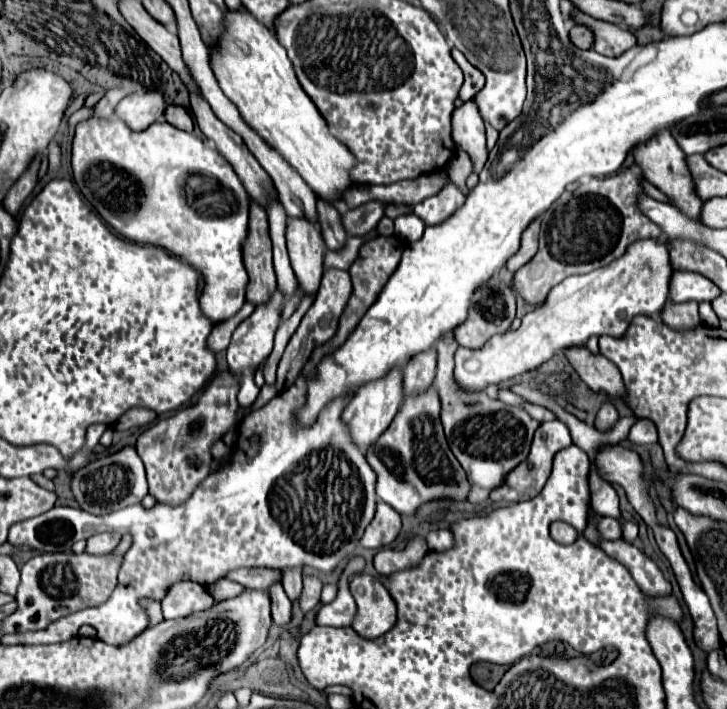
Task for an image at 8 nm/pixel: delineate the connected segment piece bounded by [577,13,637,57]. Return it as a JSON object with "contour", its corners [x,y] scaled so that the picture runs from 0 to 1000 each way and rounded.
{"contour":[[[805,18],[794,21],[794,32],[816,38],[816,49],[818,49],[816,69],[821,75],[827,75],[827,78],[849,80],[849,78],[854,78],[862,69],[868,69],[868,66],[876,63],[876,52],[865,41],[857,41],[851,35],[816,27],[816,24],[805,21]]]}

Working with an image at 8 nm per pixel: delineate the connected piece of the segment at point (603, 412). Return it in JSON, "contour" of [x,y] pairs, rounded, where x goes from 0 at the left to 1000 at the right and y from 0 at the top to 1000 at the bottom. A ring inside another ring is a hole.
{"contour":[[[832,568],[824,583],[821,583],[821,591],[818,591],[818,602],[824,608],[838,608],[846,602],[846,597],[851,594],[851,585],[849,585],[849,577],[843,568]]]}

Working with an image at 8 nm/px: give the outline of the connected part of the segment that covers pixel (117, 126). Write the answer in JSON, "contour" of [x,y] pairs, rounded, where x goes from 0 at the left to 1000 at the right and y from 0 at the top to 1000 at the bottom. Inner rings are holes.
{"contour":[[[125,165],[103,182],[98,233],[114,278],[161,329],[186,343],[224,348],[276,382],[282,408],[274,427],[287,450],[296,456],[312,453],[334,433],[343,388],[331,351],[343,329],[345,278],[296,210],[227,171],[216,171],[199,185],[186,188],[164,168]],[[263,247],[296,252],[293,295],[271,300],[257,286],[254,261]]]}

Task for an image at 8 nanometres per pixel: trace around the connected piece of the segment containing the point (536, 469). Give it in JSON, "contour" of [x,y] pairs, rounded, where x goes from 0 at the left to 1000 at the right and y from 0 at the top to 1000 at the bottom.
{"contour":[[[768,591],[761,594],[752,594],[752,597],[744,597],[741,605],[736,608],[736,616],[733,616],[733,628],[730,628],[730,636],[728,636],[728,645],[714,653],[706,664],[697,667],[695,673],[695,681],[684,690],[675,693],[675,707],[697,707],[697,709],[714,709],[714,707],[725,707],[725,704],[733,704],[752,681],[755,670],[758,670],[758,653],[761,653],[761,645],[766,636],[783,630],[788,622],[785,622],[785,611],[780,605],[777,597],[772,597]]]}

